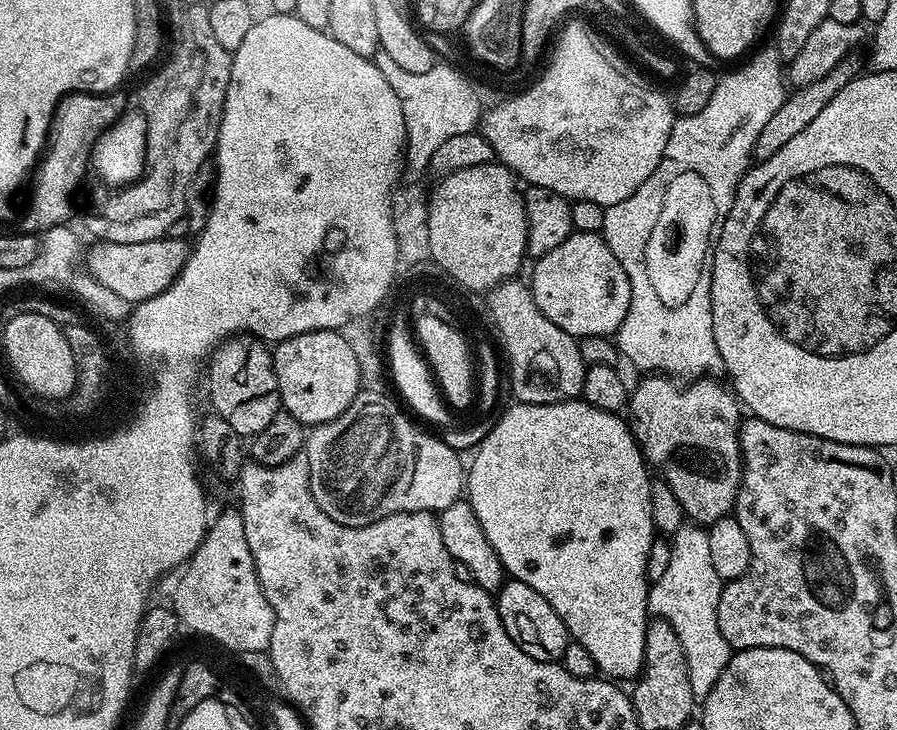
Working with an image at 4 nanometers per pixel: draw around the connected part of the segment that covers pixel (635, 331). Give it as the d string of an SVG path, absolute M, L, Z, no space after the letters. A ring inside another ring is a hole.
M768 46L768 48L762 49L753 60L747 60L743 61L745 64L741 68L736 68L733 72L728 72L725 76L721 75L717 79L716 89L710 102L706 102L706 107L703 110L698 110L698 114L673 119L670 142L666 142L662 162L656 167L654 174L650 174L650 178L646 178L646 182L642 182L642 186L638 186L638 190L634 190L634 194L630 194L630 198L626 198L626 202L618 202L604 210L602 235L610 246L610 250L614 250L614 258L618 258L618 262L622 262L622 270L626 270L626 278L630 278L630 310L626 310L626 318L622 318L622 326L616 331L614 339L616 347L620 349L621 357L625 361L628 359L634 367L641 368L641 373L667 374L672 378L681 378L680 376L716 378L724 372L722 354L718 354L718 342L714 342L714 322L712 321L712 303L710 302L710 282L712 281L710 257L714 247L714 233L719 225L726 222L726 218L730 214L736 187L750 167L750 157L753 155L758 134L762 134L762 126L766 126L770 114L774 114L774 110L778 110L778 106L782 106L786 95L786 87L784 88L784 67L786 64L777 48Z

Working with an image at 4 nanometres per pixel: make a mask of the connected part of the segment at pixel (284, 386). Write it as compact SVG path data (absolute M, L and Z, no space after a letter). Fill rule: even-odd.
M323 328L281 340L272 348L272 361L283 411L305 426L338 418L362 390L362 367L338 330Z

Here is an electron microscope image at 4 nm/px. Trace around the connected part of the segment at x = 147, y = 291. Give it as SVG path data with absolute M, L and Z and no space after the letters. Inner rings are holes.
M168 239L133 244L100 242L93 246L89 256L87 253L86 264L99 284L118 294L118 298L126 298L129 304L135 306L165 292L184 269L190 251L189 241Z

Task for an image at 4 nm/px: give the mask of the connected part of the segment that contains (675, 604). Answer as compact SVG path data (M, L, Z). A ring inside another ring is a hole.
M685 522L670 538L670 562L662 578L651 581L648 590L648 610L653 617L670 622L682 650L686 654L686 666L690 674L692 695L697 701L704 701L714 690L714 682L726 670L734 650L722 638L718 630L718 598L722 581L714 570L710 559L710 540L707 531L695 522Z

